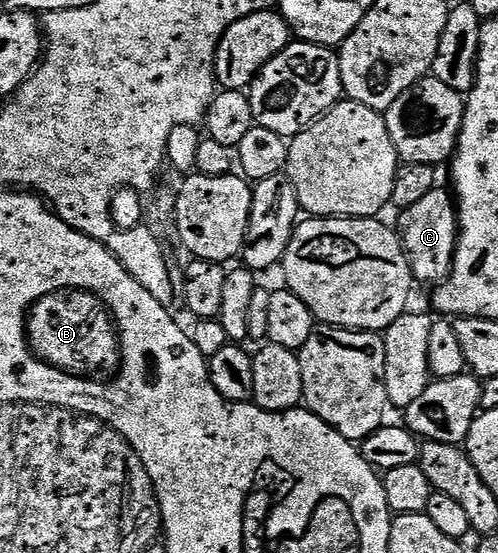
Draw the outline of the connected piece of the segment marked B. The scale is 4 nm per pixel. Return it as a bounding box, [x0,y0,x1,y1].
[27,290,121,376]

